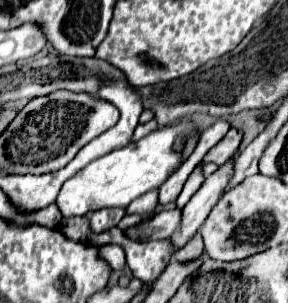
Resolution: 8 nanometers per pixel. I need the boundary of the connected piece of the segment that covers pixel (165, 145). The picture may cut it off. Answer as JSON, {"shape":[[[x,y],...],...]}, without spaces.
{"shape":[[[181,122],[177,126],[165,126],[125,148],[119,148],[115,152],[109,152],[93,160],[91,164],[87,164],[83,170],[79,170],[73,178],[69,178],[63,184],[55,200],[61,216],[63,218],[85,216],[87,212],[95,212],[101,208],[113,208],[113,206],[127,208],[141,194],[153,188],[159,188],[167,180],[169,172],[181,162],[181,152],[173,152],[175,138],[179,134],[183,134],[183,138],[189,138],[189,134],[195,128],[197,128],[195,122]]]}

